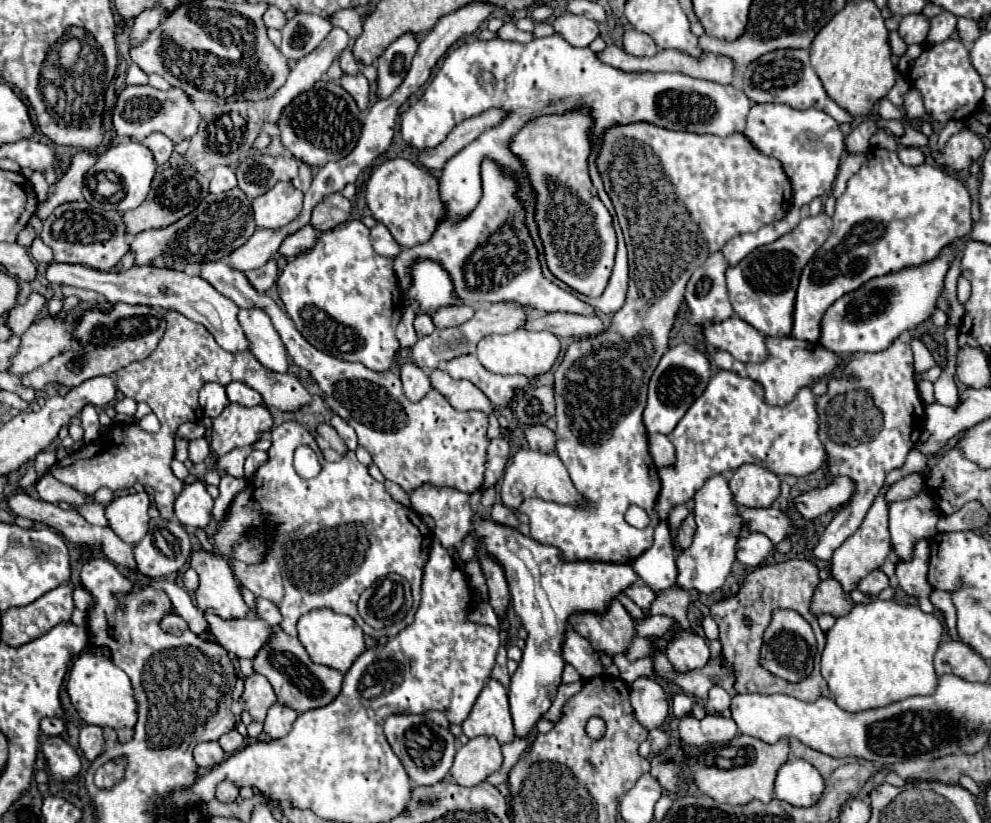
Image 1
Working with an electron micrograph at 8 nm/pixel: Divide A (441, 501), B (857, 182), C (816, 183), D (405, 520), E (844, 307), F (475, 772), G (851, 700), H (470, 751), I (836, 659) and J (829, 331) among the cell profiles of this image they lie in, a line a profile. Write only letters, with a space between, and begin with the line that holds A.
A
B
C
D
E J
F H
G I

